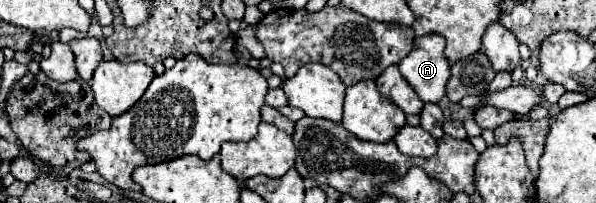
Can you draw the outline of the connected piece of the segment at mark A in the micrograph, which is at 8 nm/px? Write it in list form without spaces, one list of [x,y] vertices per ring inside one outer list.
[[[438,33],[416,37],[412,51],[398,63],[398,69],[424,103],[438,103],[446,95],[446,83],[450,79],[450,63],[444,57],[444,37]]]

